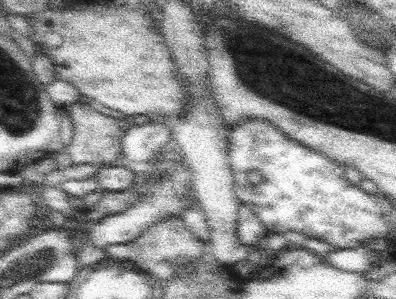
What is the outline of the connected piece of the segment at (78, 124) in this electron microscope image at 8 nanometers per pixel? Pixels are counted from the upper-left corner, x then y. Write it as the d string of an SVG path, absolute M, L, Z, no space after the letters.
M77 102L65 110L65 114L72 119L73 140L67 145L73 165L81 163L113 163L121 159L122 139L125 132L132 126L125 119L115 119L115 117L105 115L96 111L88 103Z

